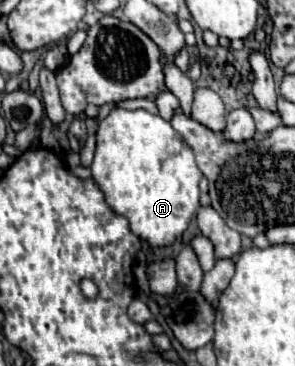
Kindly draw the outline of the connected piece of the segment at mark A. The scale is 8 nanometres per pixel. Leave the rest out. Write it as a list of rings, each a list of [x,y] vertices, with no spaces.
[[[115,107],[105,119],[101,119],[91,173],[95,183],[103,189],[107,205],[115,213],[127,217],[131,231],[139,239],[149,241],[153,247],[171,245],[177,239],[177,235],[181,235],[189,227],[189,221],[199,209],[201,171],[195,163],[193,149],[187,147],[185,139],[171,127],[169,121],[145,109],[129,111],[129,109]]]

